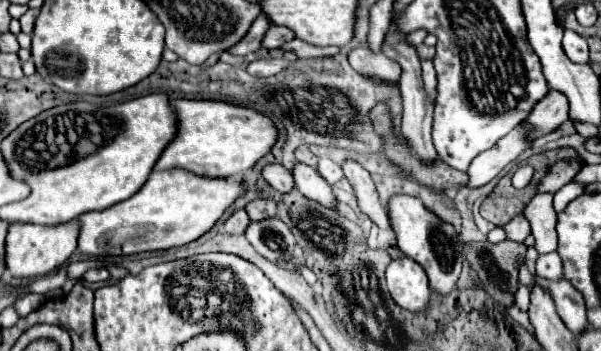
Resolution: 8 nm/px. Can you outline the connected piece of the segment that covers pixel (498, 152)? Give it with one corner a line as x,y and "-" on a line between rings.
520,123
520,127
514,127
514,131
510,131
492,149
480,153
470,163
468,187
480,187
492,181
508,163
516,161
530,145
530,139
526,139
526,123

